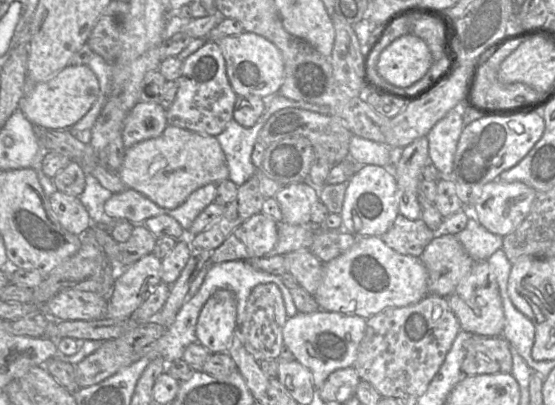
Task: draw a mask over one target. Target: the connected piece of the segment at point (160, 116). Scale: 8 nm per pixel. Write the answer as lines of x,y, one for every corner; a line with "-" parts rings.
136,103
123,122
121,135
125,149
161,136
167,126
166,110
161,105

